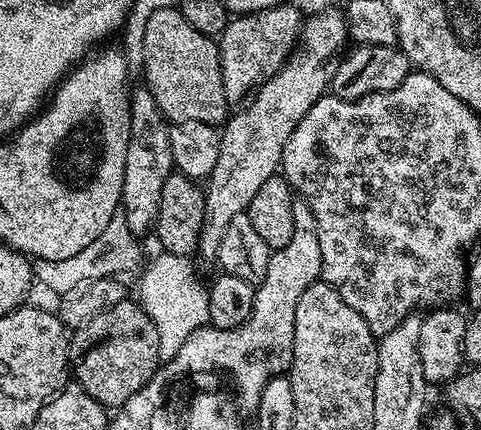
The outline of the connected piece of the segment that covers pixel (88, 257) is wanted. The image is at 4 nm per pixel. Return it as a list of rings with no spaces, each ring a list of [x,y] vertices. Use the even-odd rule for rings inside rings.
[[[121,214],[116,215],[112,218],[112,222],[108,222],[108,226],[104,226],[99,237],[79,253],[64,259],[34,260],[32,264],[34,280],[54,291],[55,294],[61,294],[72,290],[72,286],[76,286],[77,283],[92,282],[100,277],[122,276],[124,275],[122,273],[128,271],[129,268],[137,266],[138,259],[142,256],[138,244],[139,241],[130,233]]]

